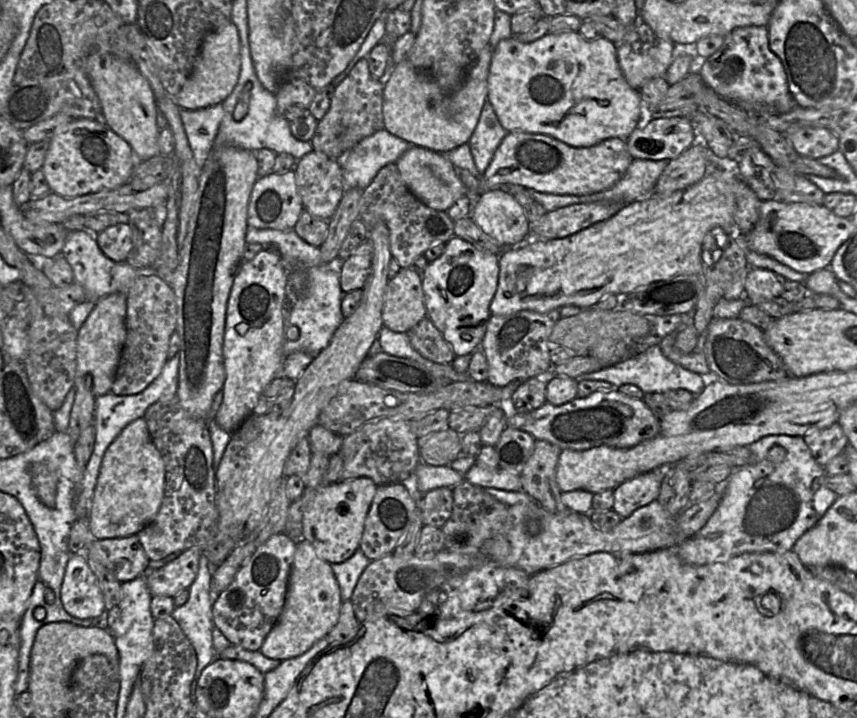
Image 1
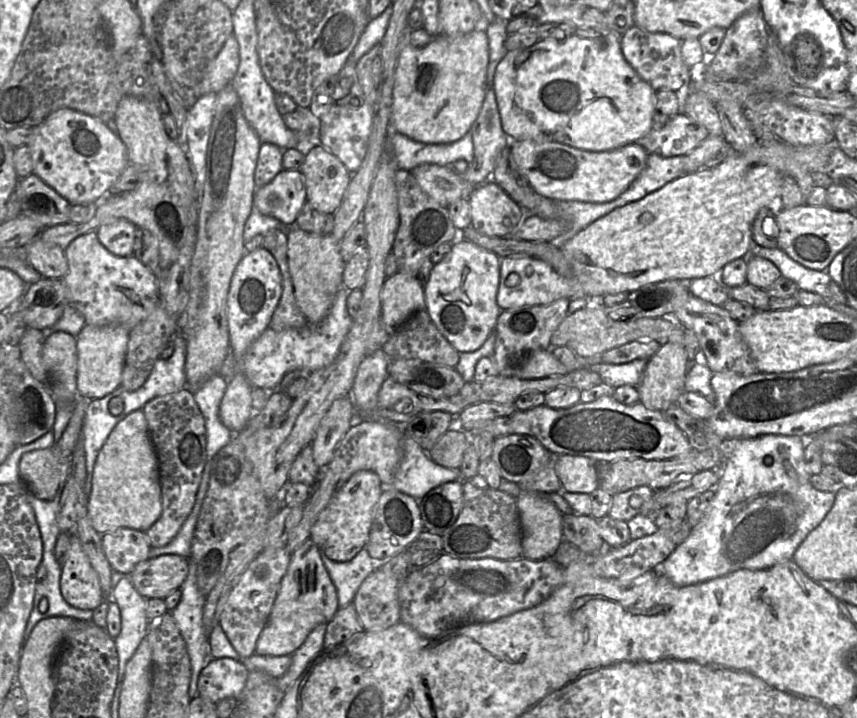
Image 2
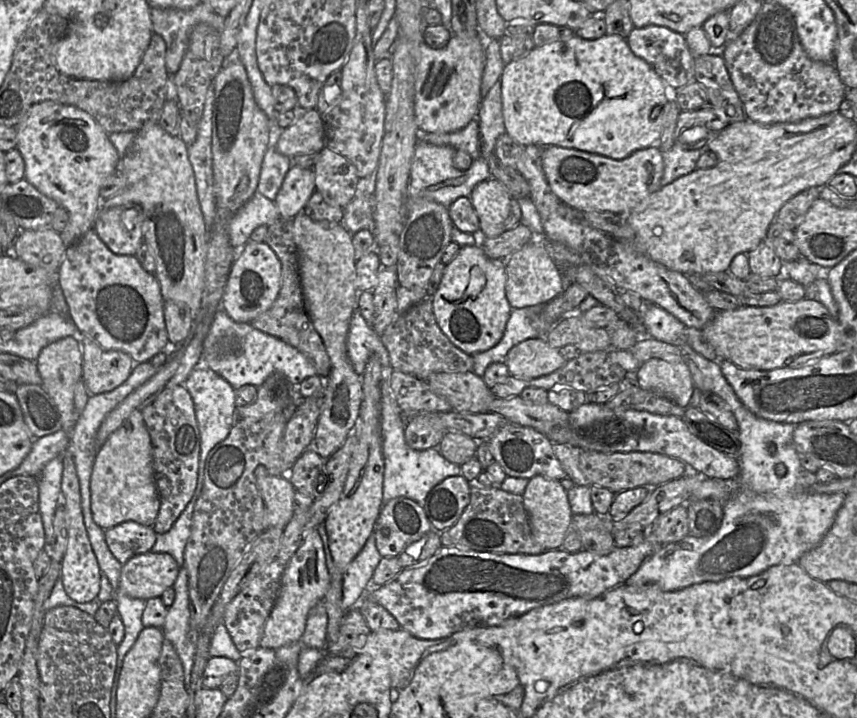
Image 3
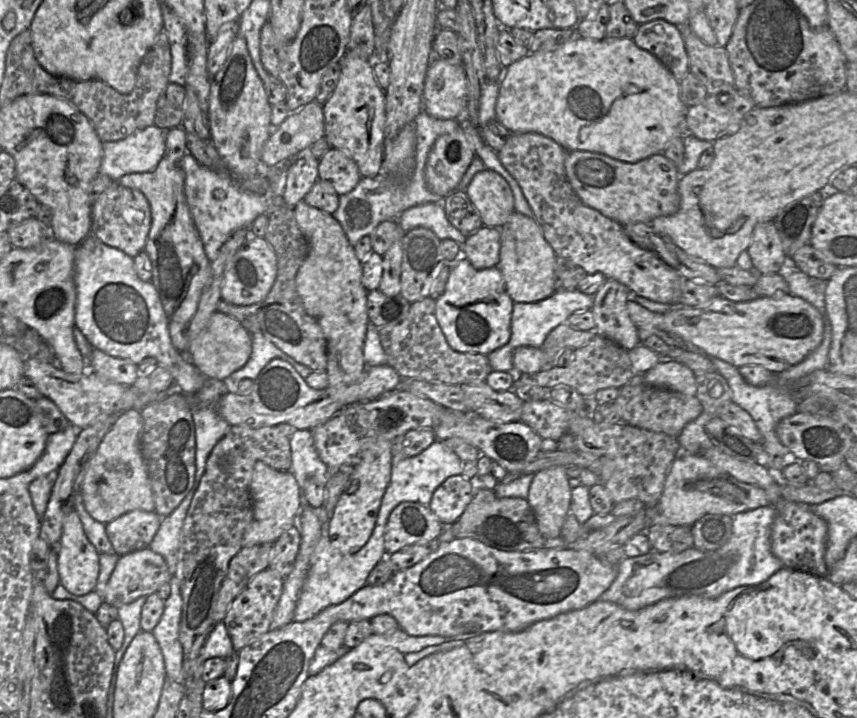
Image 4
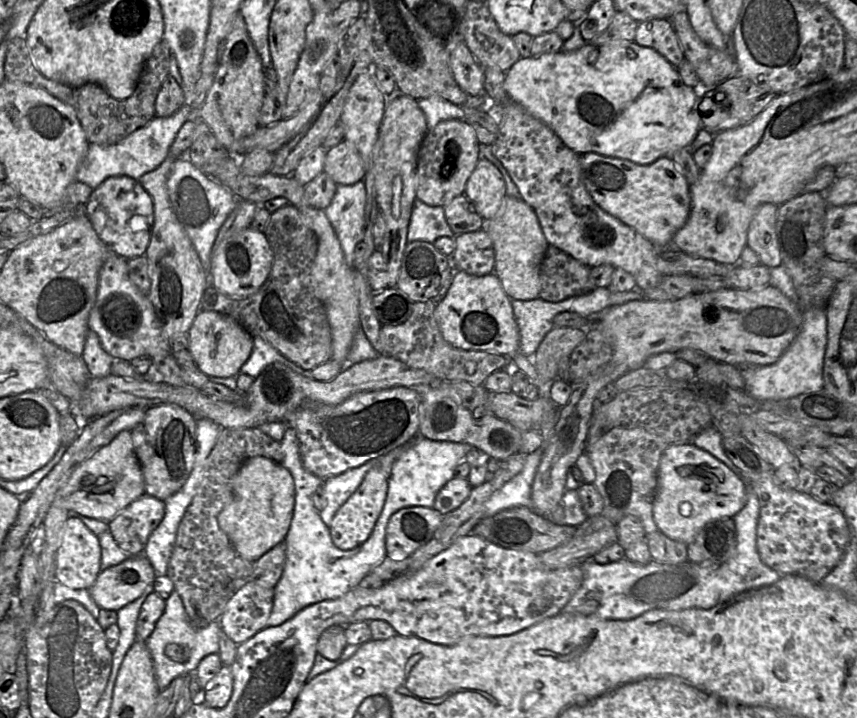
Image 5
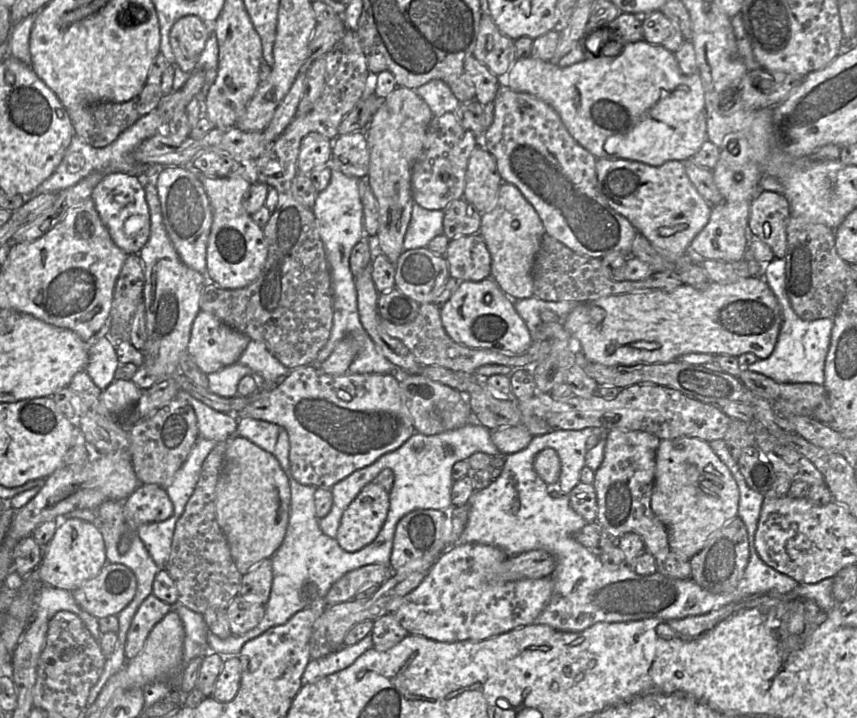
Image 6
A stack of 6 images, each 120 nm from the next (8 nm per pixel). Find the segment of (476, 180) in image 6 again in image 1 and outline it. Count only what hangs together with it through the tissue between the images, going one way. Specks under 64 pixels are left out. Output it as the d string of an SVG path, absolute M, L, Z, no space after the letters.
M492 189L474 200L472 219L505 247L517 247L528 240L529 222L524 210L506 190Z

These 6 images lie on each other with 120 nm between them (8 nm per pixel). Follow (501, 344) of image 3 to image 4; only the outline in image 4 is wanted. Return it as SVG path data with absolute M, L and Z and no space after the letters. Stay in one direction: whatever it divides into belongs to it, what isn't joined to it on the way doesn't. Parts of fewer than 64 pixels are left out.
M557 290L551 296L533 303L514 302L511 317L511 336L507 344L487 355L493 371L508 372L513 370L513 352L520 346L540 348L547 335L558 325L566 323L575 312L592 310L594 295L579 290Z

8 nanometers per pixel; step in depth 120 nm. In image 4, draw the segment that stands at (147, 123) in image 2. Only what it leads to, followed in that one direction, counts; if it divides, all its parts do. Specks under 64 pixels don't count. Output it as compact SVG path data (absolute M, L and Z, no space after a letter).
M183 127L172 128L167 131L165 154L157 167L151 172L124 175L117 183L126 188L137 189L146 197L151 209L151 228L144 250L152 264L151 282L169 321L189 324L196 313L209 276L210 261L184 193L185 175L181 162L187 153L186 132Z

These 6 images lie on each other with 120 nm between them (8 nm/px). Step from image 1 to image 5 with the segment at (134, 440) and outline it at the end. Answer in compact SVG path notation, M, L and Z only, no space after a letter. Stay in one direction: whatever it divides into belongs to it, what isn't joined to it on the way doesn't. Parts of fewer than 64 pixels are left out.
M124 430L73 470L67 483L57 491L52 505L109 522L143 494L144 478L134 451L131 431Z

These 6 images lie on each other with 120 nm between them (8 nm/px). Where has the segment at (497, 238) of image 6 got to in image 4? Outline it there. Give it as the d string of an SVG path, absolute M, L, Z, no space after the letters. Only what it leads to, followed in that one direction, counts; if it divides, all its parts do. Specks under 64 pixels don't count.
M515 210L498 229L501 246L500 259L496 266L503 275L505 290L513 302L533 303L551 296L556 291L556 254L545 239L536 219Z

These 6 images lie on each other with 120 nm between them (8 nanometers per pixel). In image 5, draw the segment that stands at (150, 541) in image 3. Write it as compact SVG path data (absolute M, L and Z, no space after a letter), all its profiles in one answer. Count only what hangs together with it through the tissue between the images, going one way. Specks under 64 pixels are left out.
M143 494L109 521L118 547L132 555L143 554L148 538L165 515L165 502Z

